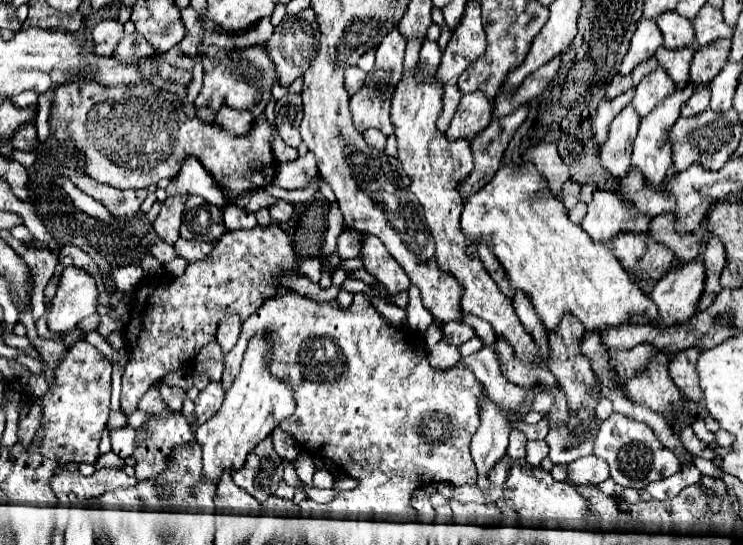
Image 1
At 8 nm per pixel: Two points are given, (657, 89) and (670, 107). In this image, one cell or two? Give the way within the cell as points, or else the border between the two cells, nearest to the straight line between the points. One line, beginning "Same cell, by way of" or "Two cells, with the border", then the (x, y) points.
Two cells, with the border (641, 118), (651, 114), (656, 105), (659, 105), (660, 101), (663, 101), (668, 95), (672, 95), (677, 88)

